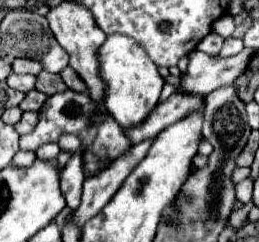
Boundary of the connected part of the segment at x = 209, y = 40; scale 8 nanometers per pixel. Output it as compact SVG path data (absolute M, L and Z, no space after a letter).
M211 32L211 34L207 34L207 36L199 42L197 50L203 50L203 52L207 52L207 54L219 54L219 52L221 52L221 46L223 46L223 38L221 38L219 34Z

